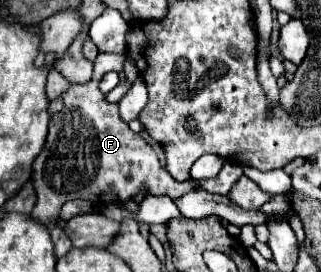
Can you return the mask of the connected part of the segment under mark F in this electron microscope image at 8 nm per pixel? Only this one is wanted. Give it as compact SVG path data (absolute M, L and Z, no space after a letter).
M99 53L95 59L95 69L93 77L85 85L71 85L71 89L59 97L57 101L51 101L49 111L51 111L51 123L49 123L49 135L45 141L43 151L33 163L33 185L37 191L37 203L31 211L31 217L43 221L47 227L55 225L59 219L59 211L65 201L69 199L87 199L93 205L109 205L109 203L123 203L131 197L135 197L143 187L147 189L149 195L169 195L173 201L183 197L187 191L199 189L192 181L178 182L167 173L167 169L161 167L159 157L155 149L137 133L129 131L125 121L119 117L119 105L109 103L105 95L99 91L99 81L107 71L124 68L125 56L116 54Z

